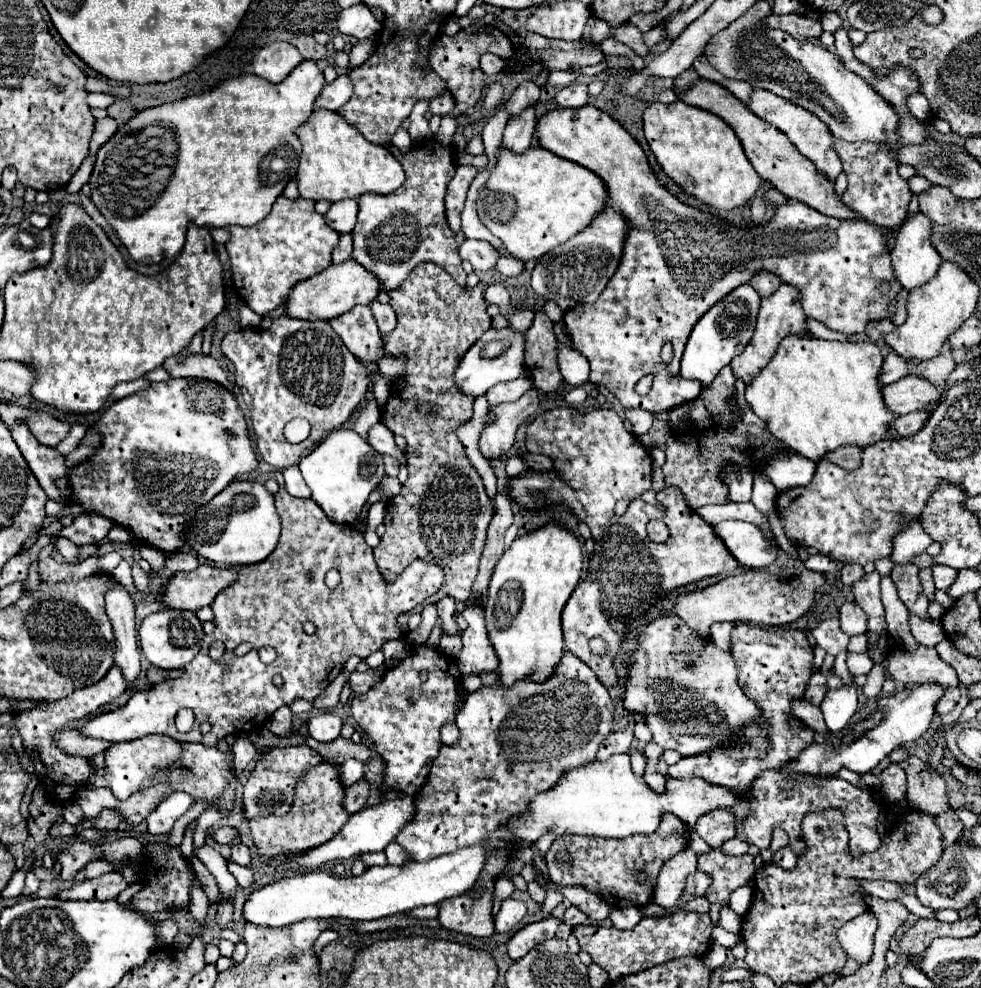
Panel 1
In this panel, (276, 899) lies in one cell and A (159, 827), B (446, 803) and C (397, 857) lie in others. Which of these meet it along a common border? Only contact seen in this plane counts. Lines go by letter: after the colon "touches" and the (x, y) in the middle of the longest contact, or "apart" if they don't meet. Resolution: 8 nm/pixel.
A: apart
B: touches (446, 853)
C: touches (396, 864)

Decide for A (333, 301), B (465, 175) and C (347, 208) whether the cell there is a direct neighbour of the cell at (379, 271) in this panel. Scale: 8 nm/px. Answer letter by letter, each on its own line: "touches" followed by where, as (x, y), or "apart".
A: touches (368, 271)
B: touches (444, 203)
C: touches (356, 216)

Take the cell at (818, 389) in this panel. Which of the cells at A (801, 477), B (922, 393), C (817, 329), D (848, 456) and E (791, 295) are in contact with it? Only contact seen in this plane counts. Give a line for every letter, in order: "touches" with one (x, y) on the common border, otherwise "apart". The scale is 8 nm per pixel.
A: touches (806, 457)
B: touches (884, 402)
C: touches (828, 339)
D: touches (842, 446)
E: touches (775, 351)

